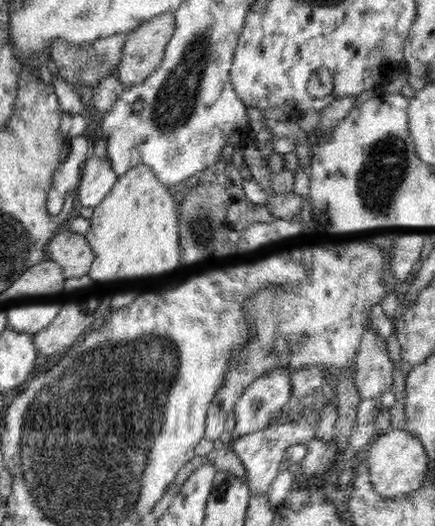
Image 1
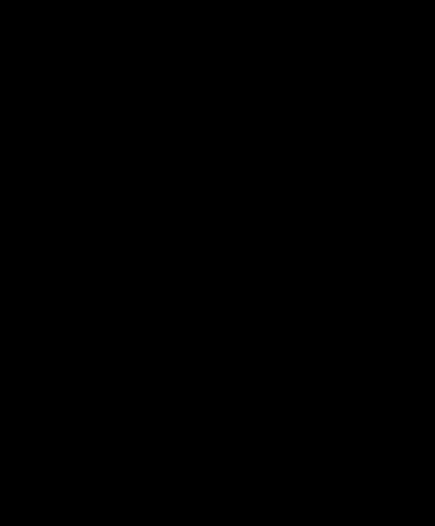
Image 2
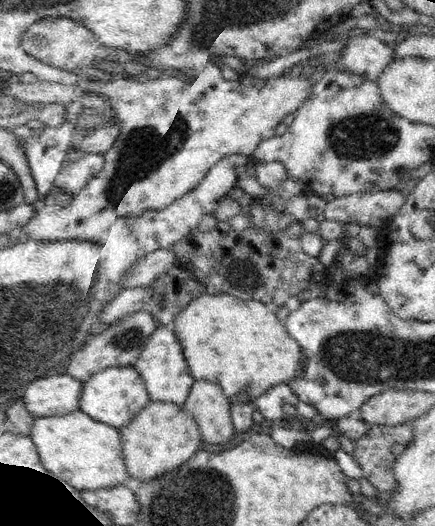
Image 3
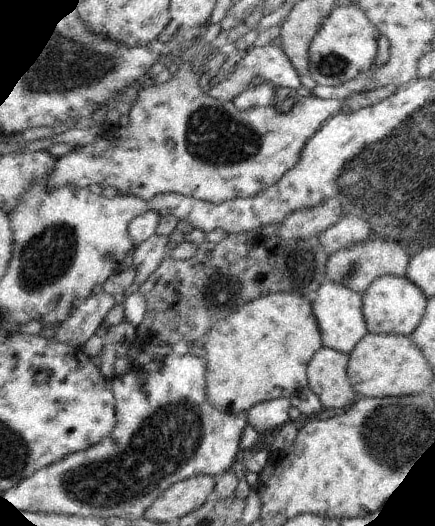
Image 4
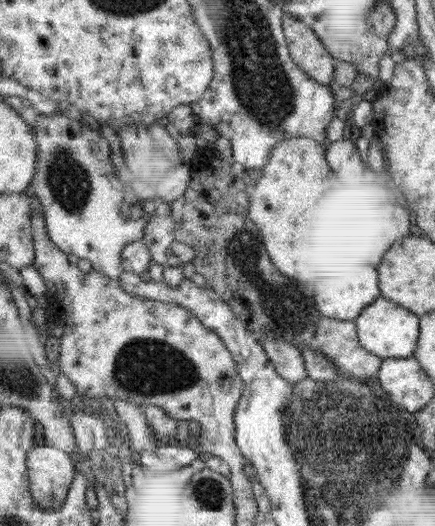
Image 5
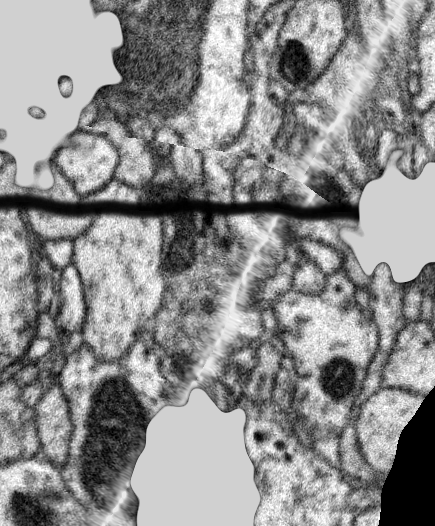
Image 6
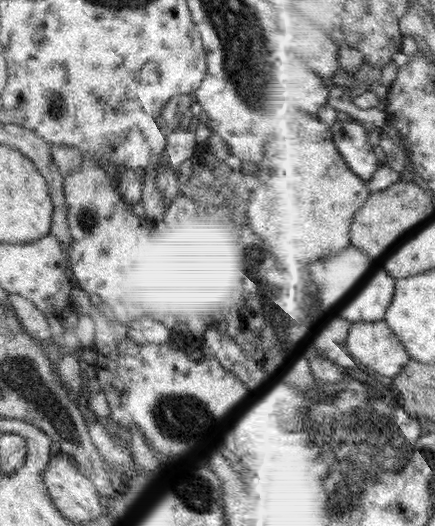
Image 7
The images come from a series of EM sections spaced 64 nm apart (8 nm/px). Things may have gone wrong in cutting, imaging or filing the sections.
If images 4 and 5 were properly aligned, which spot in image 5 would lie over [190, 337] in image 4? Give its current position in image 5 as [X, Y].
[240, 186]

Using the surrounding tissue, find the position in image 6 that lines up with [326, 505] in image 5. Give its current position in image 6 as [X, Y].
[192, 5]

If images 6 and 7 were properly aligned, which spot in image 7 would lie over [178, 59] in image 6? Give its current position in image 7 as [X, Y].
[317, 439]

